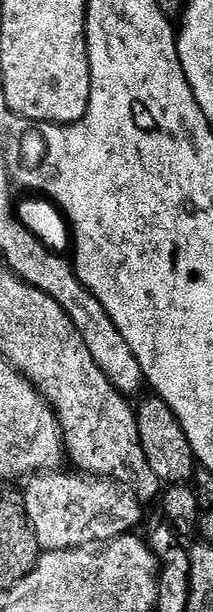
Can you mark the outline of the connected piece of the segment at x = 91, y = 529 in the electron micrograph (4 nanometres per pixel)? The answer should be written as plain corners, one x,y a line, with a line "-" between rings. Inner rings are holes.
35,473
26,480
27,488
22,488
23,508
27,511
27,519
31,523
33,533
37,537
43,551
68,551
71,547
82,547
83,539
99,539
110,541
118,535
125,535
136,530
143,511
141,500
128,487
122,487
111,479
86,473

